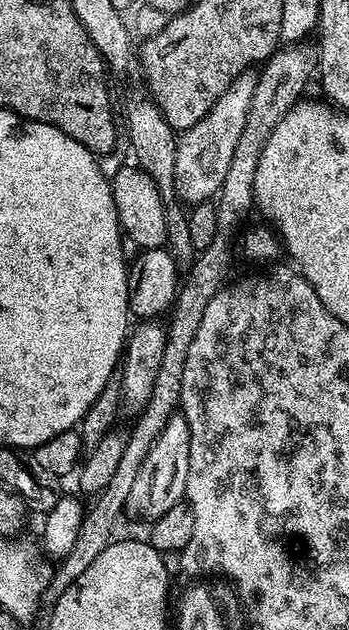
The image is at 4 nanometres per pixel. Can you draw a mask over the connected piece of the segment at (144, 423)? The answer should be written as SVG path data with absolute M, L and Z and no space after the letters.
M298 41L292 45L278 46L277 50L265 60L263 66L260 68L257 75L257 84L255 85L255 93L251 97L251 109L247 113L247 125L243 125L243 133L239 133L239 142L235 145L235 153L231 156L231 169L227 169L227 177L223 177L223 185L221 190L215 196L215 204L217 203L217 227L218 231L214 233L213 240L206 245L205 248L200 248L199 254L193 260L193 266L188 268L186 277L180 284L177 292L177 297L173 301L171 312L168 314L167 326L165 327L166 344L163 347L163 357L160 358L159 369L156 370L155 385L151 391L151 397L147 399L145 407L143 407L139 414L137 421L133 425L133 429L129 429L127 438L125 440L125 448L123 449L123 457L119 460L119 465L115 469L115 474L111 477L111 481L105 486L104 491L92 500L93 504L88 504L84 518L81 519L79 525L79 537L75 537L75 545L71 549L71 553L60 556L59 562L53 567L53 576L47 585L47 589L43 589L43 597L41 598L41 611L48 613L52 611L54 605L59 601L59 597L63 597L65 591L70 590L78 581L79 577L83 577L83 573L87 571L87 565L91 565L91 561L95 561L95 557L99 557L99 553L103 553L103 549L114 538L113 535L113 519L117 519L122 511L126 508L129 502L129 494L131 493L131 485L135 481L135 476L139 474L139 465L143 465L143 457L147 457L147 453L151 451L151 445L159 439L159 433L163 431L163 425L167 425L167 421L175 414L178 414L181 406L181 390L183 389L183 365L187 365L187 353L191 350L191 341L195 341L195 333L199 333L199 324L203 322L203 313L207 310L207 301L211 301L211 297L215 297L215 293L221 290L223 284L226 282L227 276L225 274L229 271L229 261L233 257L233 230L240 225L245 219L245 214L250 210L254 210L255 204L253 201L253 182L255 181L255 169L259 165L259 157L263 153L263 145L267 141L267 137L279 125L279 121L283 116L292 109L292 107L302 102L305 91L305 86L309 83L309 78L314 78L315 72L319 67L319 51L316 46L313 47L309 41Z

